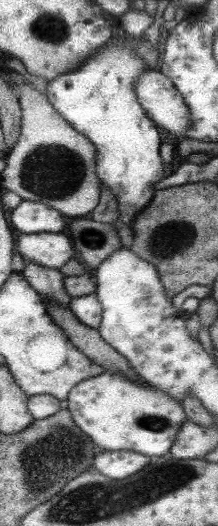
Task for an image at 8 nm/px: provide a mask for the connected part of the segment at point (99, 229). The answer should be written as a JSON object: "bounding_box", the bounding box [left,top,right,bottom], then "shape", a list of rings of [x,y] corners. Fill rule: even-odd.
{"bounding_box":[69,219,122,272],"shape":[[[77,219],[69,229],[80,260],[91,272],[122,246],[116,227],[108,223]]]}

